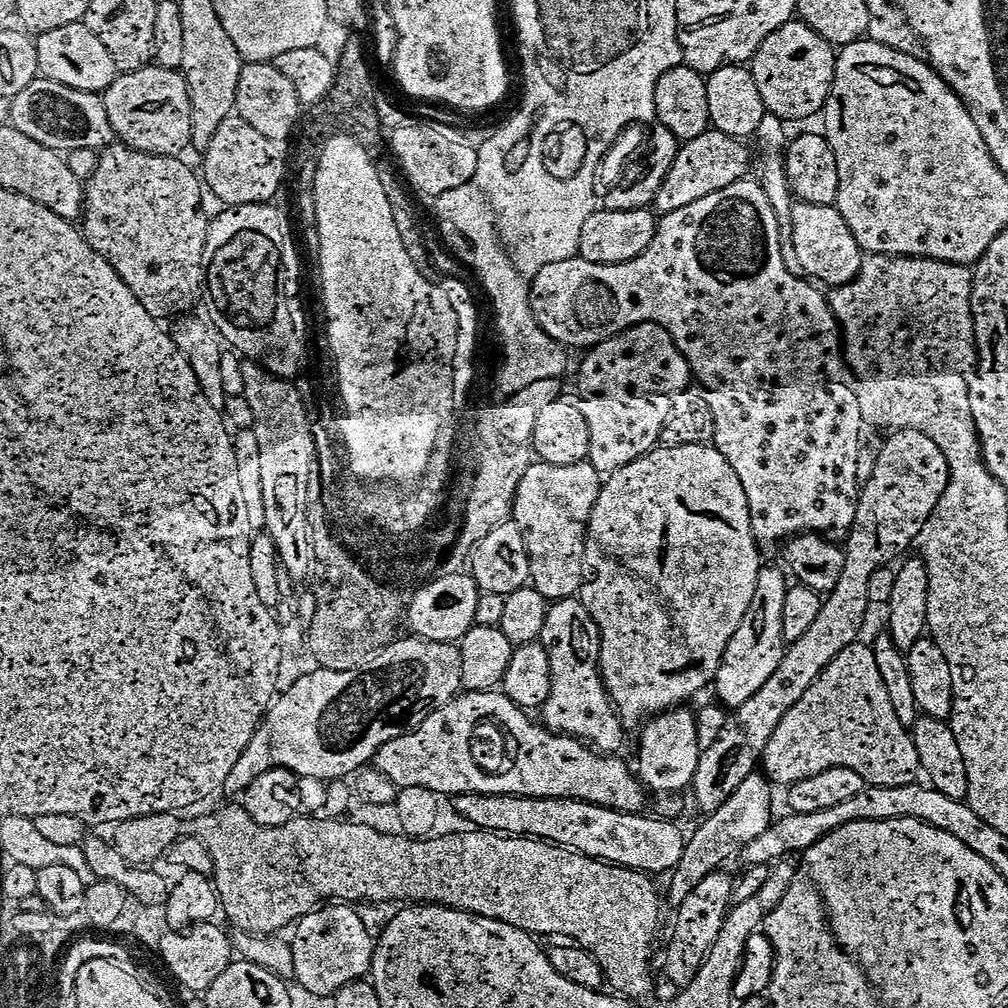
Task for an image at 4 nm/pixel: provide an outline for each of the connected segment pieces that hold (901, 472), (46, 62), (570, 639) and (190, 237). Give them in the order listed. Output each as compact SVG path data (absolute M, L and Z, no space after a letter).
M913 428L899 429L889 436L892 437L881 450L880 457L877 458L876 465L872 468L872 481L865 486L864 493L862 491L859 493L856 521L851 532L846 536L848 544L846 543L844 569L838 586L835 591L827 593L826 599L821 603L820 613L818 619L814 621L814 626L810 626L810 630L806 630L806 634L802 634L802 638L787 649L774 678L770 678L770 682L766 682L766 686L762 686L762 690L758 690L758 694L754 694L750 702L735 709L736 720L729 719L717 741L709 748L703 749L691 791L696 792L696 804L704 811L704 814L719 810L742 786L742 782L746 782L750 775L761 767L766 746L770 746L770 740L774 738L774 732L778 730L778 724L782 722L782 718L786 718L788 711L798 706L798 702L802 702L802 696L806 694L806 690L810 690L810 686L814 686L822 670L826 670L834 662L834 658L842 654L842 650L846 650L861 639L860 631L863 630L864 619L870 611L868 591L874 570L895 565L905 555L903 552L911 544L913 547L919 541L926 522L930 522L930 516L934 514L940 499L948 490L952 470L946 460L946 454L938 450L934 438L926 438L926 434Z
M83 22L44 32L35 37L35 41L40 76L45 80L62 82L62 86L70 86L74 90L101 94L116 80L118 73L114 66L114 58L110 58L106 46L102 46L102 42L98 42L94 34L90 34Z
M579 598L555 601L546 614L544 636L552 663L552 697L542 709L545 727L557 735L582 739L601 753L623 753L626 724L604 685L600 670L600 631L590 610L586 610Z
M117 142L99 153L97 169L84 184L82 231L85 240L98 254L102 254L102 258L106 258L106 262L110 262L110 266L114 266L138 302L146 306L155 320L161 322L191 313L188 311L199 300L201 303L205 291L204 247L210 223L210 216L204 213L206 192L201 177L197 173L195 176L182 161L175 156L155 156L149 152L140 152L123 142Z

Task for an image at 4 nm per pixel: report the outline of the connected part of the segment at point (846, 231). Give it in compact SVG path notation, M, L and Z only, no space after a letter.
M796 202L793 205L790 252L794 260L796 255L796 260L800 263L799 271L813 281L825 280L832 284L833 289L838 289L843 284L851 284L860 274L864 256L859 242L854 234L850 234L850 226L846 226L840 211L831 204Z

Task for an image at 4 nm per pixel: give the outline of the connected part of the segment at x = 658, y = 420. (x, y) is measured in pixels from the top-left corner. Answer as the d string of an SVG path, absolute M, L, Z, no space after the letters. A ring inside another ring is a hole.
M635 324L596 345L585 356L578 395L587 407L590 422L588 460L601 477L607 478L660 444L662 430L689 391L690 369L670 334L657 324Z

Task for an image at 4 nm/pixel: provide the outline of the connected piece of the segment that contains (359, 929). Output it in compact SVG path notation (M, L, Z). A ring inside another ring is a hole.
M324 906L319 910L310 913L308 916L303 916L303 918L298 921L295 925L294 933L296 932L296 937L291 937L290 943L292 946L292 953L294 954L294 970L296 975L294 977L295 983L300 983L306 991L312 996L328 996L328 998L335 997L336 993L340 992L347 984L355 984L357 982L363 981L365 977L371 973L372 970L372 957L374 955L374 939L366 932L365 926L363 926L359 914L356 913L355 907L352 906Z

